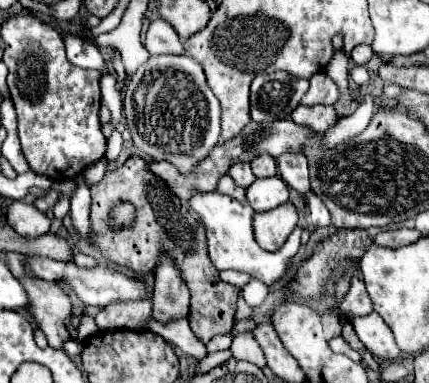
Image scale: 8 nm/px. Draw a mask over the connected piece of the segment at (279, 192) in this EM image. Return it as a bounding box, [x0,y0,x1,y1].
[247,177,289,211]

